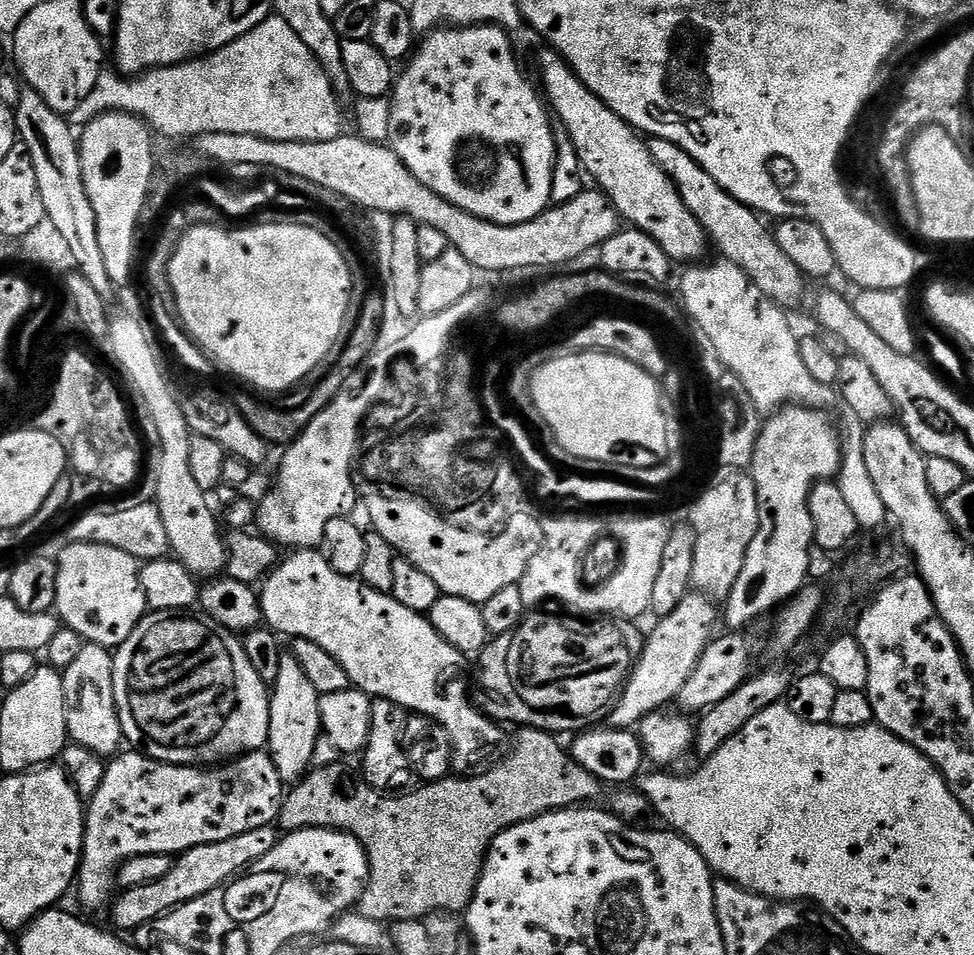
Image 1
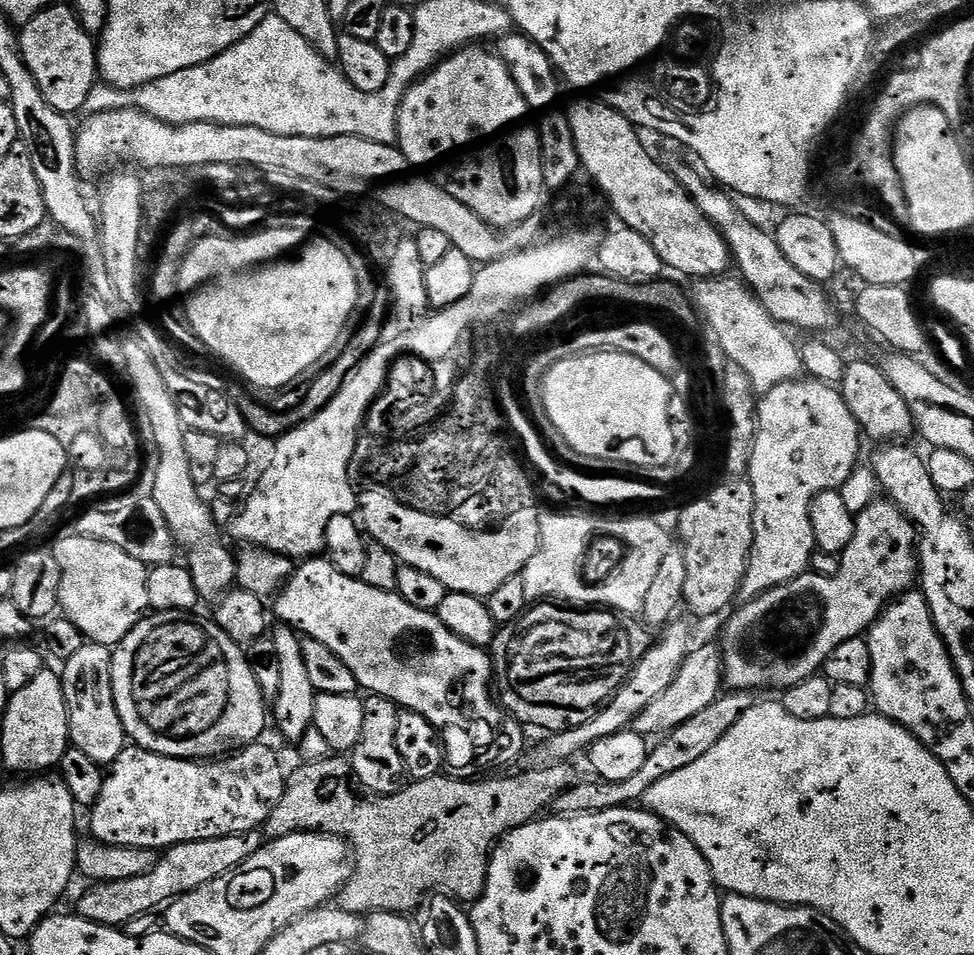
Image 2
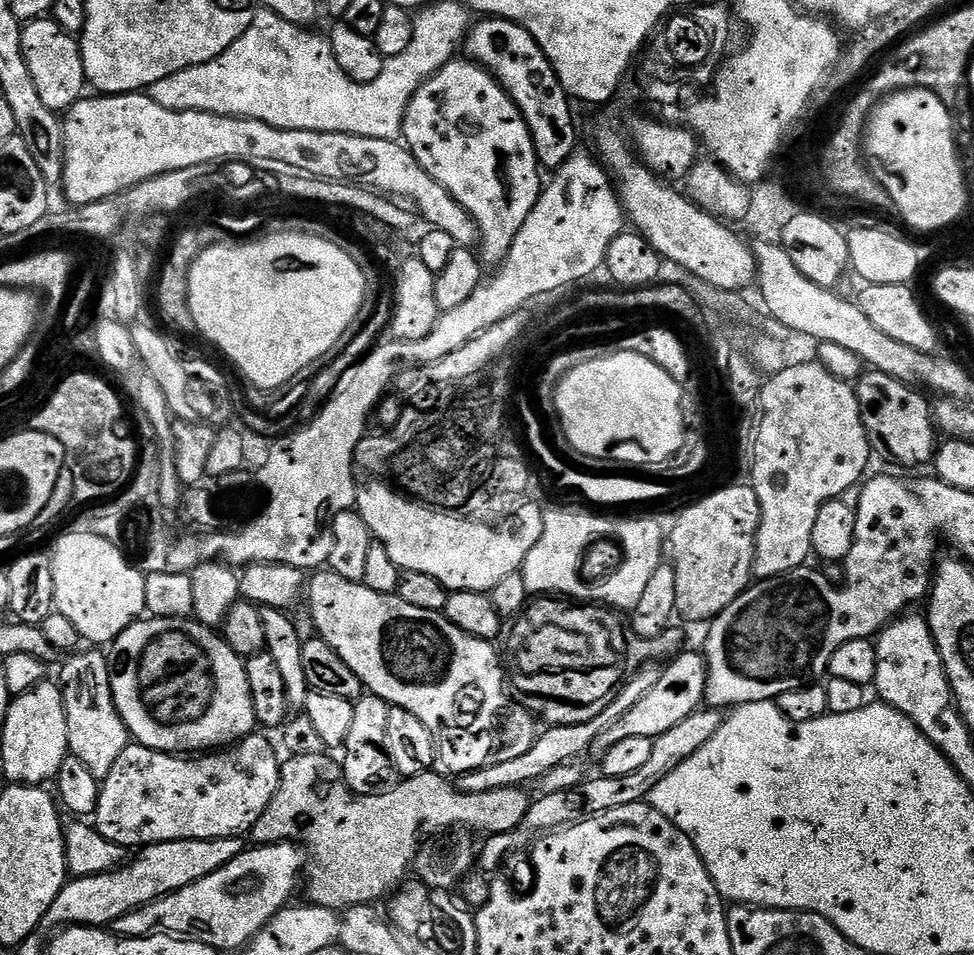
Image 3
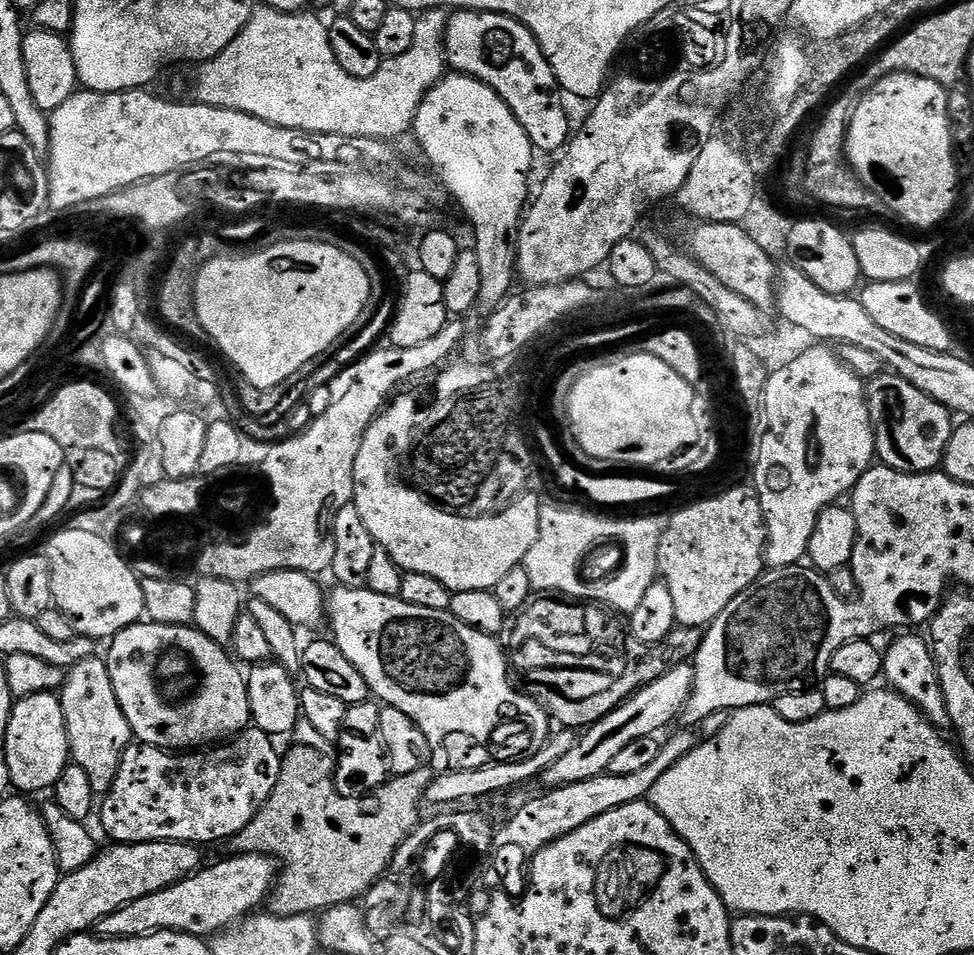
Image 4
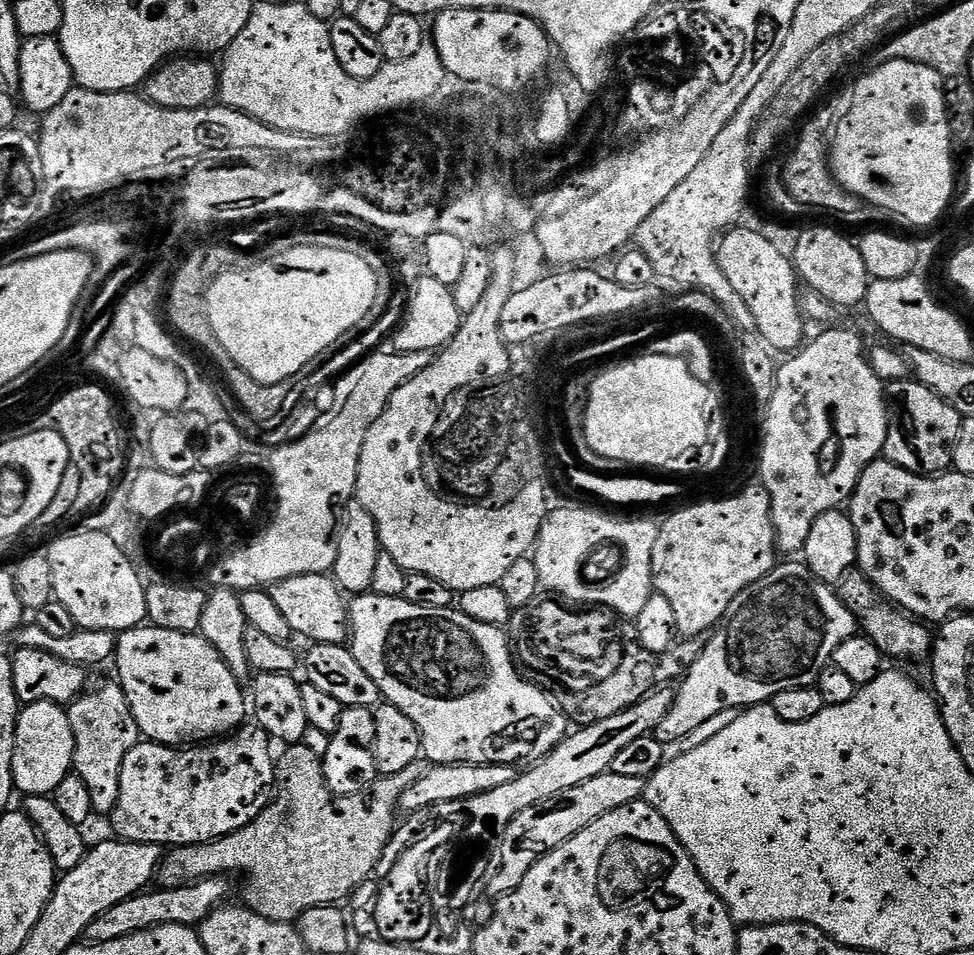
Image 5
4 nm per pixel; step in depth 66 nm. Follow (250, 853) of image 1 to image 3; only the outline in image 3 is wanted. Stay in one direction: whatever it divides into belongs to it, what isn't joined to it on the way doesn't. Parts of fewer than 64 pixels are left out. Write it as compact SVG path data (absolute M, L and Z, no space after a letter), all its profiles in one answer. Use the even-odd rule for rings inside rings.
M231 836L230 838L171 840L161 844L149 844L133 864L128 862L121 867L113 868L110 872L69 879L58 894L58 898L54 898L48 913L42 918L39 931L52 934L65 926L115 925L118 918L150 902L174 894L174 890L182 890L182 886L190 886L198 882L198 878L206 878L206 874L214 874L214 870L222 870L222 866L234 862L234 858L238 858L238 854L245 851L244 842L239 836Z

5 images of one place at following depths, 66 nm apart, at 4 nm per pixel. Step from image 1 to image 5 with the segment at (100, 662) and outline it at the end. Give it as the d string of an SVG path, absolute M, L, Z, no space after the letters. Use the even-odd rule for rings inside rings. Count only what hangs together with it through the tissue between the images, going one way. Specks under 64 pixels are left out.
M119 683L100 684L96 689L85 691L66 708L70 718L70 730L74 730L75 775L86 782L90 790L93 813L110 814L118 802L118 790L122 786L122 762L134 745L141 743L140 727L130 710L130 702Z

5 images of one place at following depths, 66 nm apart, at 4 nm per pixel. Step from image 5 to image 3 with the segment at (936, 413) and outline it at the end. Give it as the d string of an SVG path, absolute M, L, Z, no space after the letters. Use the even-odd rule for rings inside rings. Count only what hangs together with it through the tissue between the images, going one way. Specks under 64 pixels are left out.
M865 371L854 384L860 403L860 413L866 426L868 440L877 453L885 452L892 460L916 468L933 459L938 447L938 429L933 405L919 396L917 389L903 384L898 378L890 378L881 372Z

